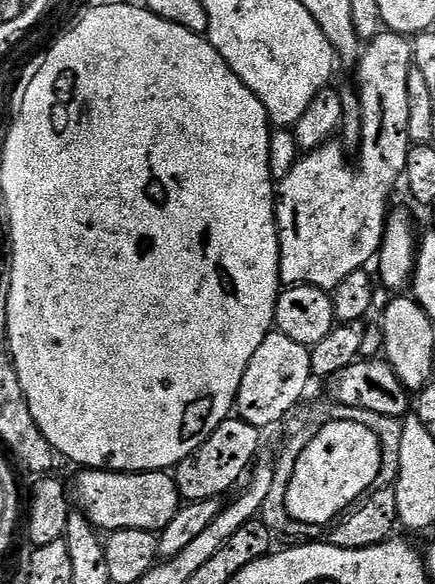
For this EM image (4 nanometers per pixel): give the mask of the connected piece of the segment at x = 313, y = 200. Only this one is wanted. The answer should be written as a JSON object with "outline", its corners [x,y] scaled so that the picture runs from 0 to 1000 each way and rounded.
{"outline":[[[876,51],[857,68],[837,77],[834,87],[816,111],[821,134],[816,132],[816,146],[821,149],[823,168],[830,171],[832,185],[832,250],[825,272],[818,276],[821,289],[811,289],[805,276],[798,272],[793,260],[784,255],[782,245],[759,243],[729,253],[720,260],[703,260],[685,272],[683,283],[660,298],[660,305],[651,305],[632,322],[632,361],[637,365],[637,406],[641,408],[641,421],[646,423],[646,486],[671,490],[678,486],[713,486],[726,493],[763,497],[779,490],[779,483],[789,483],[789,476],[798,476],[798,469],[816,469],[832,464],[841,457],[839,450],[848,443],[855,447],[869,437],[876,421],[876,411],[883,408],[885,378],[890,365],[897,361],[894,334],[903,329],[903,320],[915,320],[917,310],[924,307],[931,286],[936,284],[936,264],[943,257],[940,231],[936,229],[936,140],[945,111],[949,110],[949,77],[920,55],[897,55]]]}

